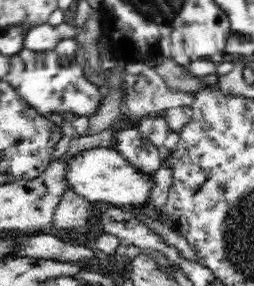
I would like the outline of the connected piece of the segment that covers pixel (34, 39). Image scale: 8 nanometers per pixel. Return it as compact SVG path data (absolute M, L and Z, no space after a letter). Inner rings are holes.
M66 22L55 26L49 23L34 26L27 29L27 34L23 38L23 49L31 50L32 52L54 50L57 40L71 38L72 34L79 37L83 34L82 32L81 27L71 28Z

